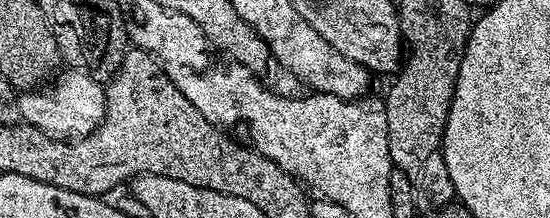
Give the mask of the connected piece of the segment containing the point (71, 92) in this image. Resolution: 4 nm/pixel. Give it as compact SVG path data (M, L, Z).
M69 68L64 72L68 73L61 72L55 80L43 87L19 94L20 121L25 125L38 127L43 133L49 133L53 139L88 137L104 118L105 86L76 69Z

